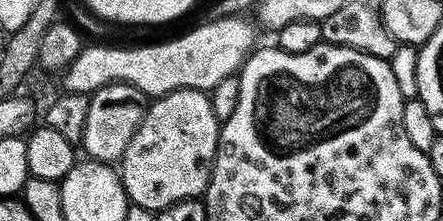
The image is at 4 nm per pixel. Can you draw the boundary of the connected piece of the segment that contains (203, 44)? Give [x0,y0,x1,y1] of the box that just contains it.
[64,16,255,96]

